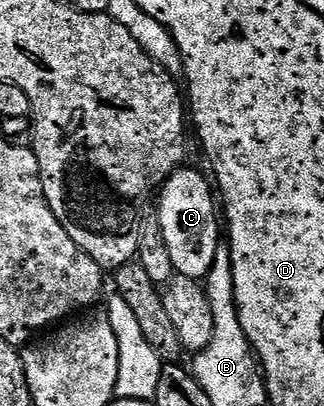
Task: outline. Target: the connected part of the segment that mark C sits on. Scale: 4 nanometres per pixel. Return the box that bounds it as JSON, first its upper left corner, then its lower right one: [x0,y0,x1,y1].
[156,167,223,281]

